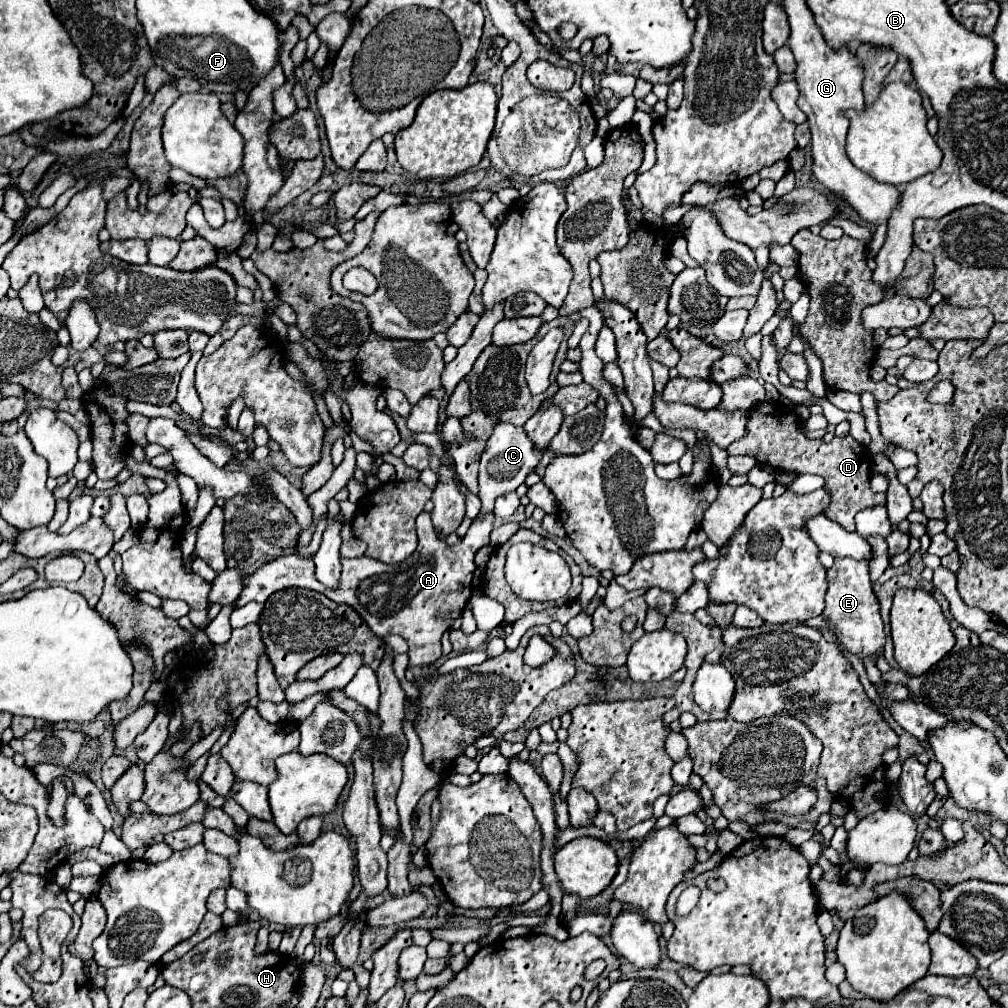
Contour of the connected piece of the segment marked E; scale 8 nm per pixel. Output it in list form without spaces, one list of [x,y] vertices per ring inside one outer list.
[[[836,559],[828,569],[828,591],[826,591],[826,609],[824,617],[834,627],[840,645],[858,655],[860,659],[868,653],[880,655],[884,647],[884,625],[880,617],[880,603],[872,591],[872,581],[868,575],[868,563],[852,559]]]

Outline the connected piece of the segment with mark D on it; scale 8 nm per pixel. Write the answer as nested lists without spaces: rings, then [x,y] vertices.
[[[760,403],[748,415],[746,437],[734,441],[728,455],[752,455],[756,459],[768,459],[774,471],[792,473],[814,473],[826,479],[826,489],[832,493],[832,503],[826,509],[826,517],[836,521],[842,529],[854,531],[854,517],[858,511],[872,505],[884,505],[884,493],[874,493],[870,489],[870,451],[856,443],[850,435],[834,437],[834,441],[824,443],[822,439],[810,441],[800,429],[798,417],[790,409],[782,409],[782,403]]]

